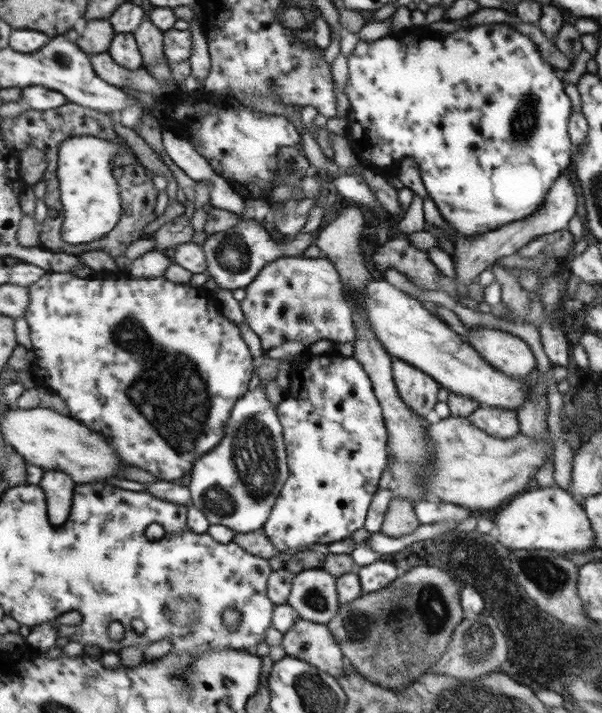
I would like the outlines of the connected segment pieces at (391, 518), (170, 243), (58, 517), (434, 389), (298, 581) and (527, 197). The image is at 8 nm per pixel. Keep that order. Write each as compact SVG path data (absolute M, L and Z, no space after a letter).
M392 498L384 513L381 531L392 538L412 534L421 525L413 507L412 501L406 498Z
M182 213L161 226L150 236L156 240L156 247L154 250L171 253L179 244L192 241L194 233L195 231L192 229L188 217Z
M47 471L44 480L39 484L44 488L49 500L49 513L52 524L66 524L72 512L76 494L76 482L70 474Z
M394 360L394 380L395 386L398 388L399 396L403 399L416 414L426 417L429 416L428 412L434 408L434 404L438 402L438 386L435 378L427 375L423 370L411 366L402 360Z
M323 568L296 573L287 604L303 619L326 625L341 607L336 600L334 582L336 578Z
M506 23L476 24L476 26L459 28L440 38L428 37L417 40L411 36L404 39L386 36L370 42L358 41L347 57L347 65L349 77L345 84L345 94L351 105L347 116L348 128L345 131L345 139L360 158L360 162L369 163L384 171L394 160L401 162L403 158L413 158L418 165L428 196L437 206L444 220L460 234L472 237L530 217L542 208L550 194L551 186L558 180L562 170L570 164L573 143L570 142L569 130L570 98L564 94L562 80L556 76L551 63L543 57L539 46L514 26Z

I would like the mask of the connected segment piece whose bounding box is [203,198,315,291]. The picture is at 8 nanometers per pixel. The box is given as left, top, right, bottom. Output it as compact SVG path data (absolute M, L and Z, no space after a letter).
M245 198L244 210L239 214L239 221L228 231L208 235L203 246L207 260L203 267L206 268L207 276L213 284L218 283L222 289L231 291L236 288L245 289L269 262L280 257L301 256L306 248L314 244L312 233L299 233L292 245L275 241L262 225L263 221L269 219L270 213L268 199Z

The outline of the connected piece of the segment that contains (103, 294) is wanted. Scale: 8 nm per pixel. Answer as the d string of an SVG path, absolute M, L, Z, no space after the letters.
M49 272L42 280L29 286L29 291L32 302L28 307L26 319L32 326L34 352L38 357L36 372L42 372L37 376L45 378L56 394L68 404L69 408L72 408L70 412L74 418L86 422L88 426L92 426L92 430L108 436L116 444L120 454L132 466L150 470L159 480L178 482L179 478L190 472L192 466L195 467L198 458L203 457L206 452L210 452L222 440L224 424L230 418L230 410L236 401L247 394L248 382L254 376L254 364L252 364L254 360L252 360L252 354L250 354L246 342L240 338L238 326L234 322L230 322L228 318L224 318L222 312L218 316L220 305L209 287L198 290L198 288L192 288L189 282L174 284L162 276L158 278L130 276L130 280L86 280L86 277L78 277L76 273Z

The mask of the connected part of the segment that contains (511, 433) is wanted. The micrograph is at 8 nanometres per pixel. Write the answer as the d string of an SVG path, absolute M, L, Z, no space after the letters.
M479 406L469 418L480 430L496 438L512 438L520 432L517 412L513 410Z

